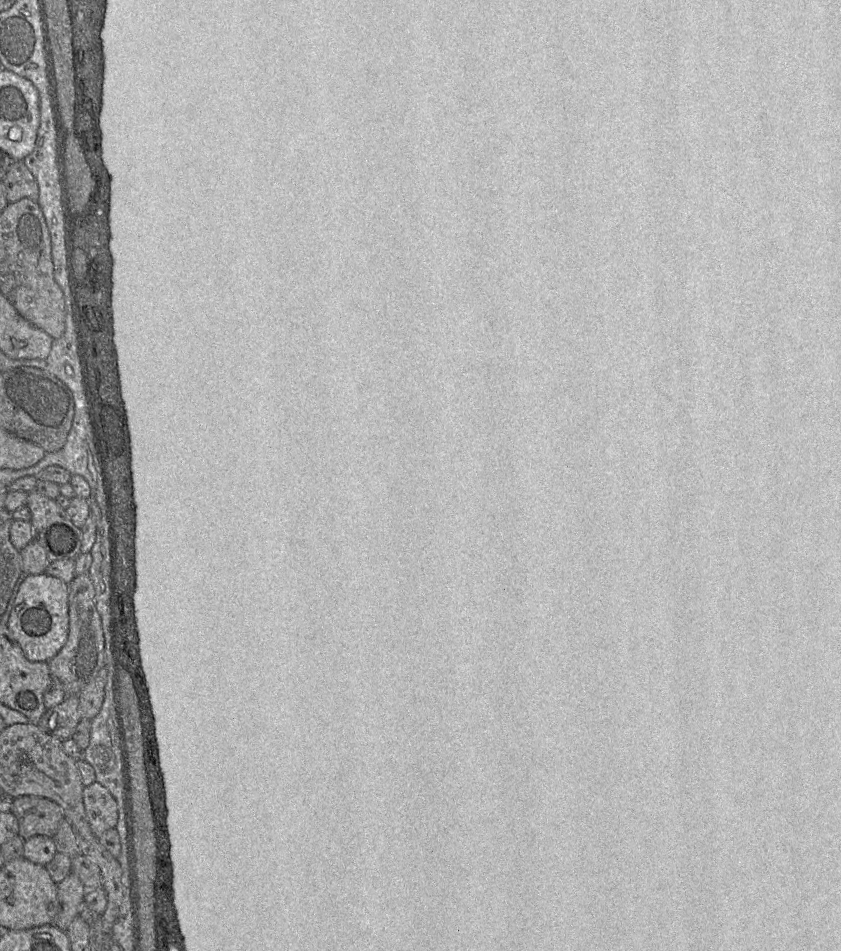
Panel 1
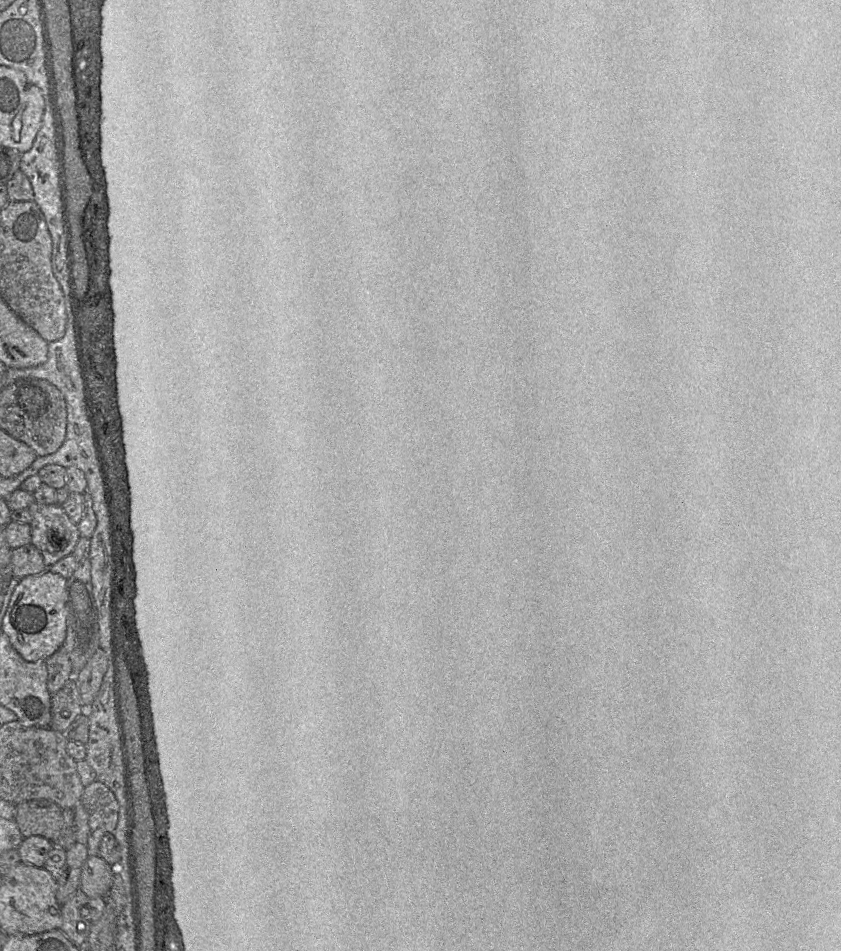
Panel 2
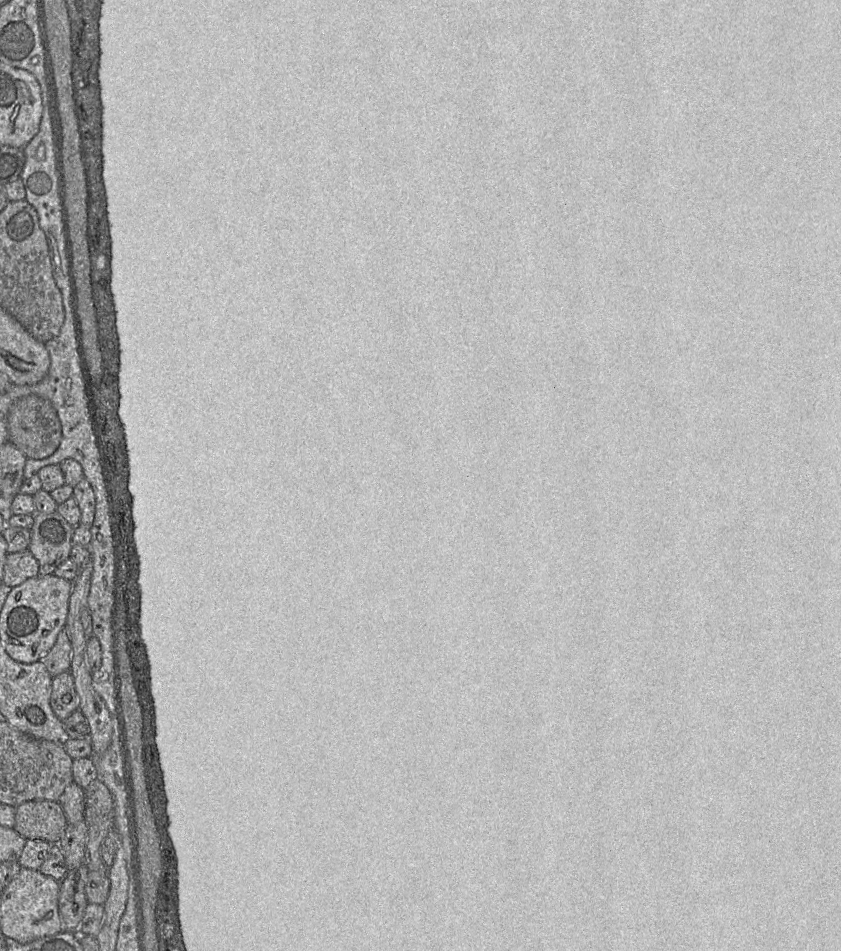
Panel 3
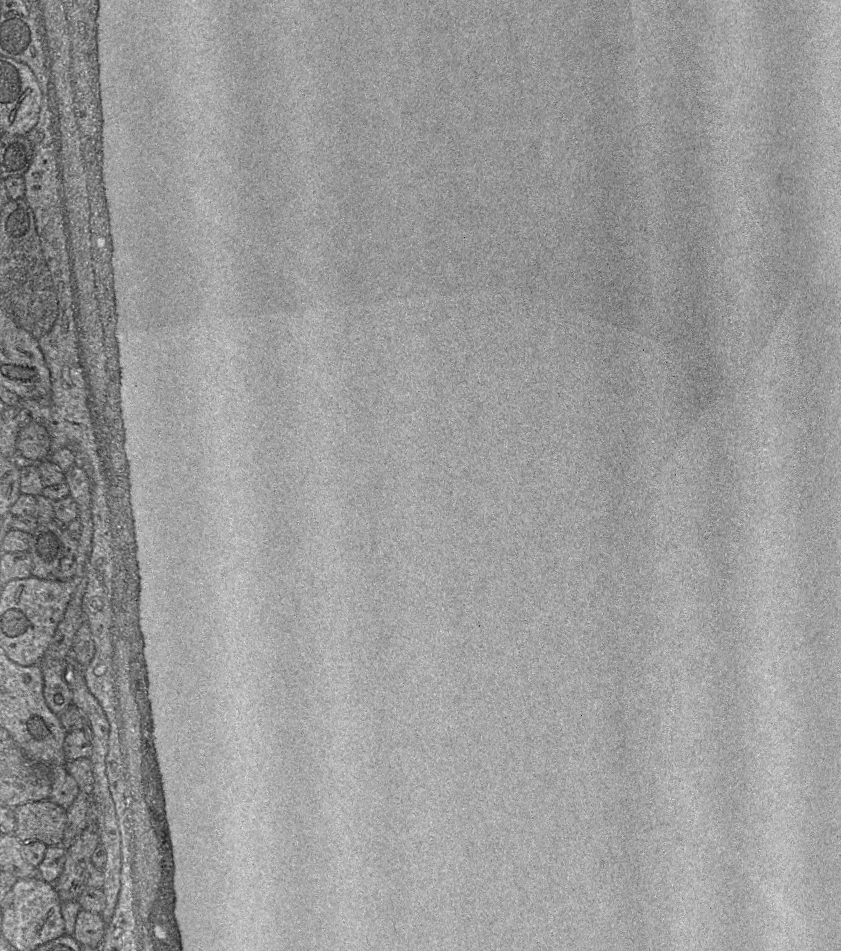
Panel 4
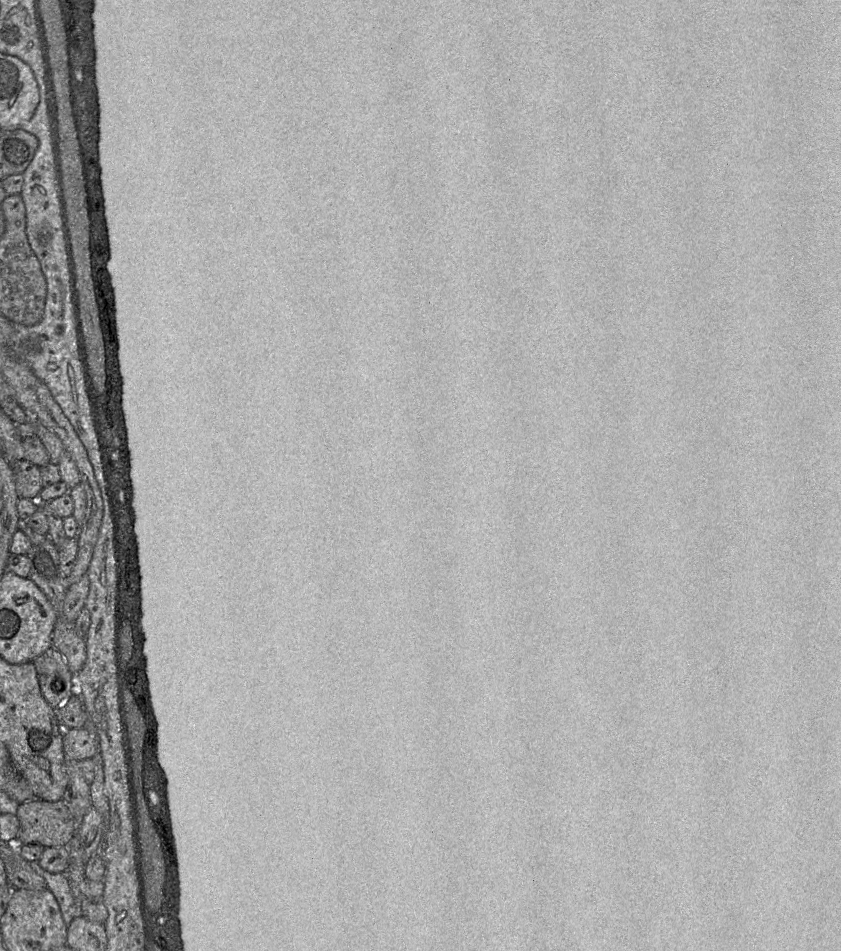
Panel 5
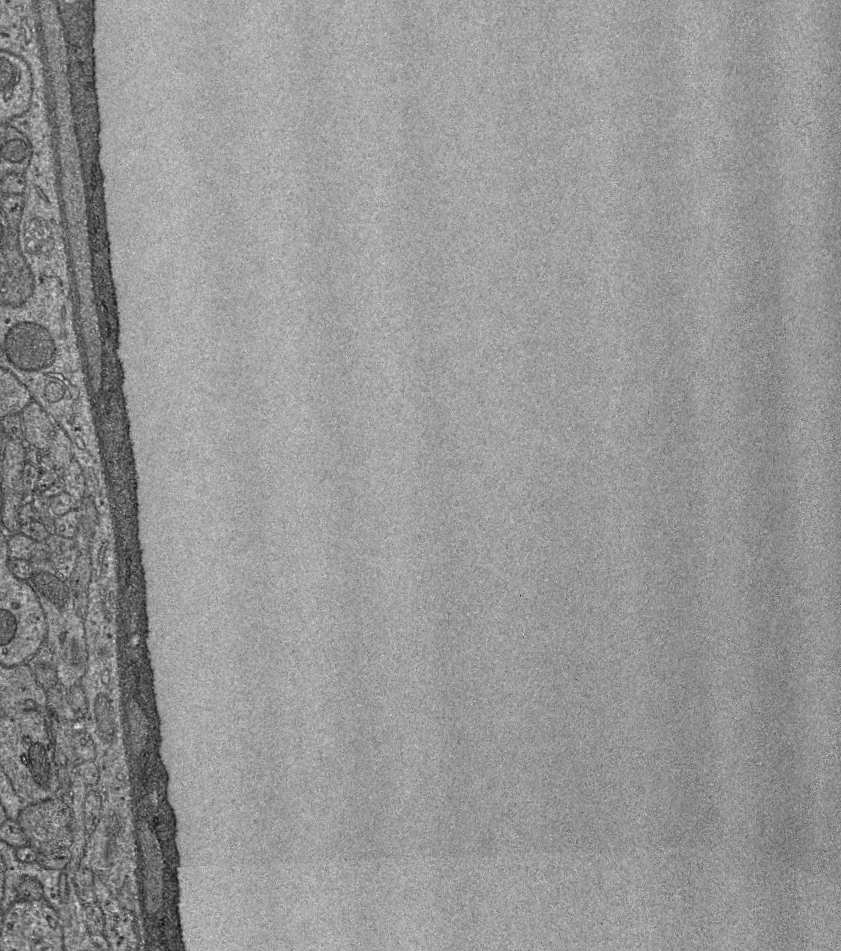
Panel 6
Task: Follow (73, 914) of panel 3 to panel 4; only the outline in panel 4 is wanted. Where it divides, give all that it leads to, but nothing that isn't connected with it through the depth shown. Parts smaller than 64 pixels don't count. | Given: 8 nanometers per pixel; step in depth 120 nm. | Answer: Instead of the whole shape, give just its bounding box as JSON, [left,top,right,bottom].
[54,823,99,902]

